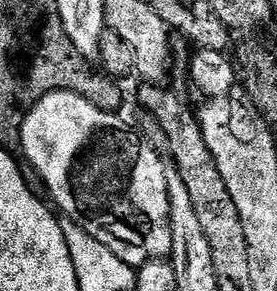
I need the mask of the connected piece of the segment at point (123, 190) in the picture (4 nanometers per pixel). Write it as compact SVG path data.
M53 91L30 108L22 121L19 150L33 166L34 173L45 182L53 198L52 206L62 216L65 214L76 227L82 227L88 235L95 237L99 245L107 245L107 249L129 267L139 269L144 263L168 260L172 253L165 163L137 131L117 127L117 117L101 111L73 91Z

